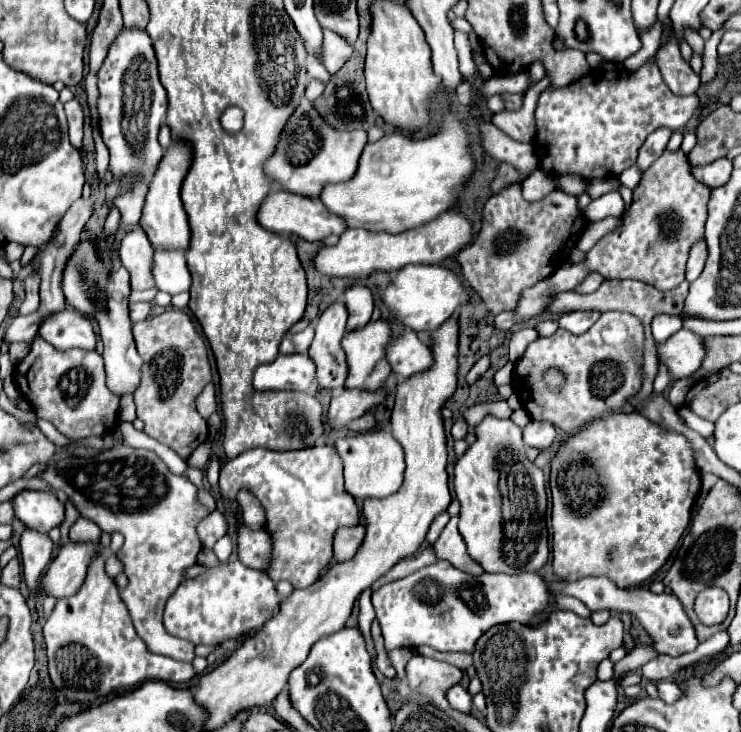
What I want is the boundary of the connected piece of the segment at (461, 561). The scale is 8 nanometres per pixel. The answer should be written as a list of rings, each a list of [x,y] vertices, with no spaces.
[[[457,515],[451,517],[451,521],[447,523],[447,527],[443,529],[441,537],[435,541],[433,549],[437,553],[437,559],[445,559],[449,563],[453,563],[457,569],[471,573],[471,575],[481,575],[483,569],[469,557],[465,541],[461,537],[461,533],[457,531]]]

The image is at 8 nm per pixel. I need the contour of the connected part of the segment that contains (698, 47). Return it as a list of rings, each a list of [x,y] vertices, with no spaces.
[[[691,29],[683,31],[683,37],[685,37],[685,41],[691,45],[691,49],[693,49],[693,51],[697,51],[697,53],[701,53],[701,51],[703,51],[703,43],[705,43],[705,41],[697,35],[697,31],[695,31],[695,29],[693,29],[693,31],[691,31]]]

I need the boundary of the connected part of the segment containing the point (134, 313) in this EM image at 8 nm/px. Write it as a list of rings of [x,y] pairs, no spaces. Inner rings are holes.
[[[129,303],[129,315],[133,323],[145,321],[149,313],[151,313],[151,303]]]

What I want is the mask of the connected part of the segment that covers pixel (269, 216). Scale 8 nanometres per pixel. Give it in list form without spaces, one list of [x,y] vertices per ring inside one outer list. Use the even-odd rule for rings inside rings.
[[[273,189],[265,201],[259,205],[257,211],[257,223],[271,231],[271,233],[279,233],[279,235],[297,235],[305,241],[321,241],[329,235],[341,235],[347,227],[345,221],[337,215],[329,215],[329,211],[325,211],[323,203],[319,199],[311,199],[311,197],[303,197],[303,195],[295,195],[289,191],[281,191],[281,189]]]

